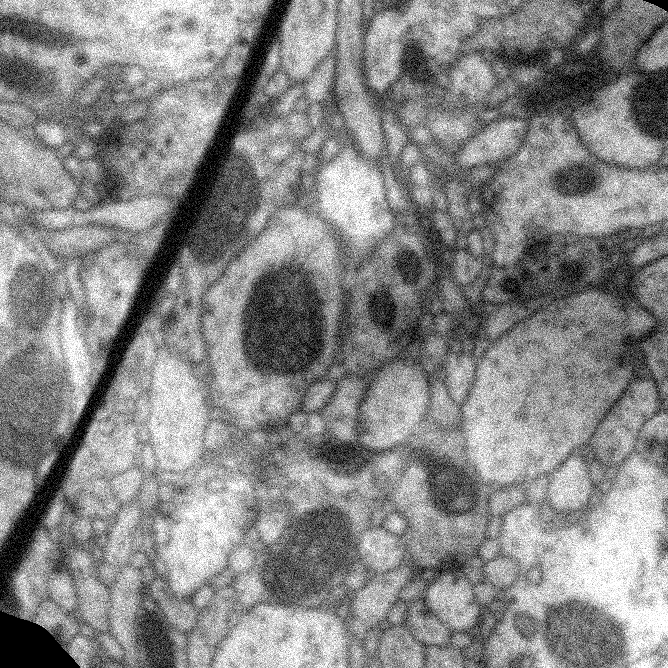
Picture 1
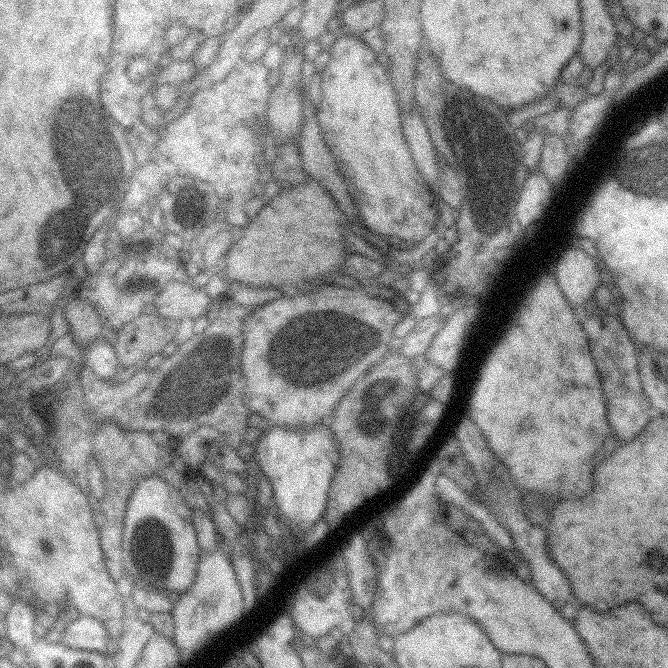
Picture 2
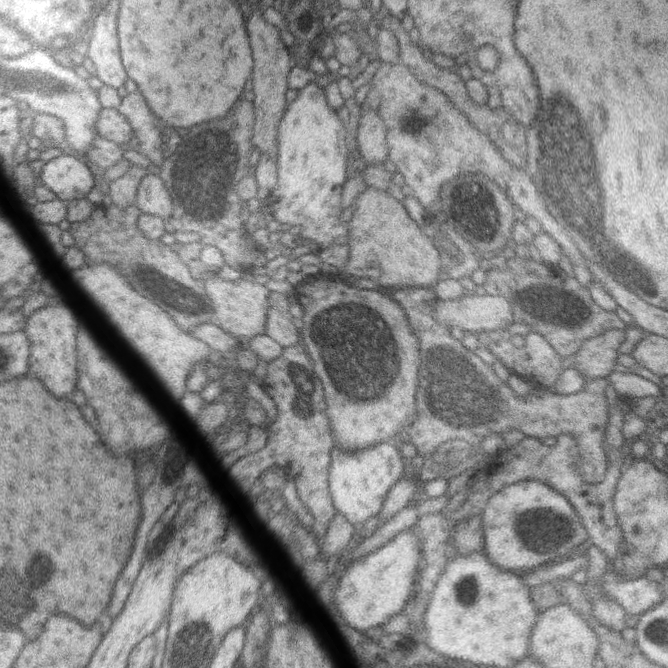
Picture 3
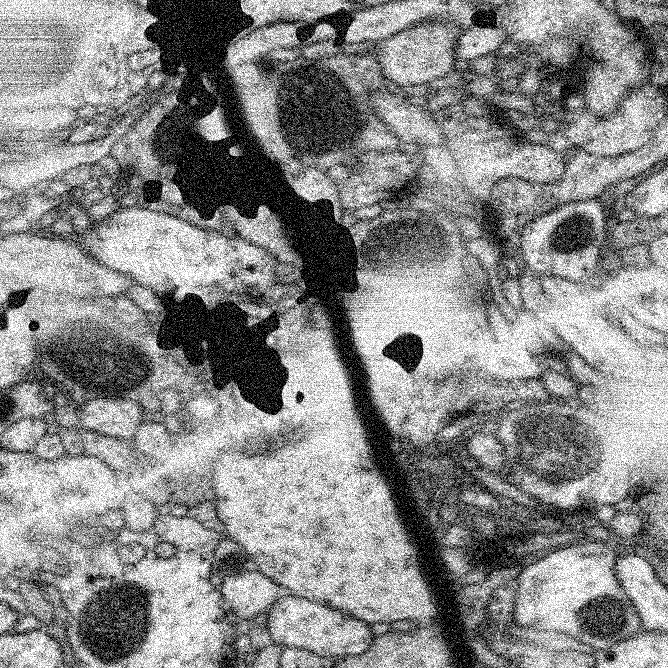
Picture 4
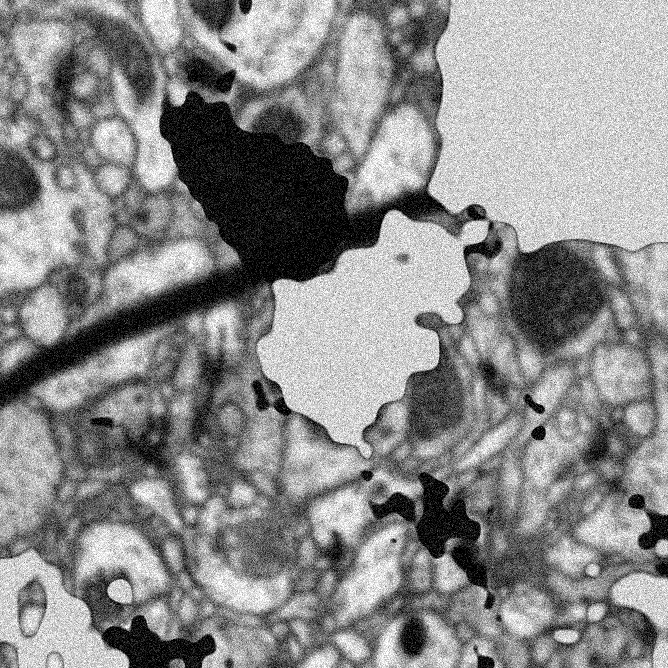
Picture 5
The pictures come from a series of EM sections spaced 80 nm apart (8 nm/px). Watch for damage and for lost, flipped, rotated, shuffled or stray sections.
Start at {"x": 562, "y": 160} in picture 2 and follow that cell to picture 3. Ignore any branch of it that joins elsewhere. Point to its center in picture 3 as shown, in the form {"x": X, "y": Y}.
{"x": 122, "y": 191}

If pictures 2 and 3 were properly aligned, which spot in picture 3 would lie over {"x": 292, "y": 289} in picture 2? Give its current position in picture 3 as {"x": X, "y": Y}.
{"x": 380, "y": 281}

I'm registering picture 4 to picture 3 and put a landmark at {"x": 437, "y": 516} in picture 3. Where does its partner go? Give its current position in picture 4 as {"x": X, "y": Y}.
{"x": 528, "y": 302}

